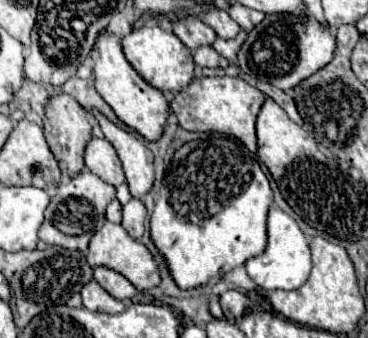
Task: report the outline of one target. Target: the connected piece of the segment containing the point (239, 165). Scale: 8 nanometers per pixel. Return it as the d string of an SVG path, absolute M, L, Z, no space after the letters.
M211 134L209 138L183 144L171 158L169 170L159 190L159 200L149 220L149 232L155 248L165 258L171 278L181 290L191 290L223 278L249 258L259 256L267 244L267 210L273 192L267 176L253 154L233 136Z

